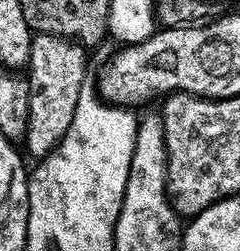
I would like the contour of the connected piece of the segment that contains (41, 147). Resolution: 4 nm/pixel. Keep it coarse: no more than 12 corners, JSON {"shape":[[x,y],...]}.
{"shape":[[34,35],[24,151],[41,161],[87,86],[77,41]]}

